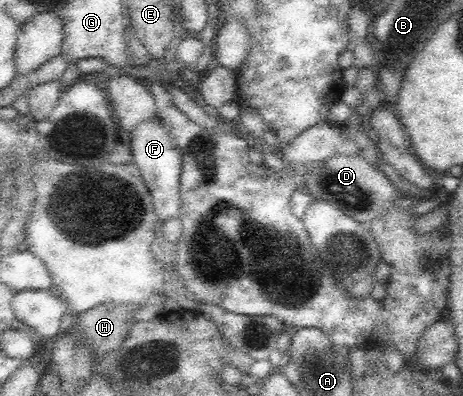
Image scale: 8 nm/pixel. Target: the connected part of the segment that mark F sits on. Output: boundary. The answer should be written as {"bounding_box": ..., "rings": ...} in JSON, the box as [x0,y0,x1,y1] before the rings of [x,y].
{"bounding_box":[131,116,182,222],"rings":[[[151,116],[147,120],[143,120],[141,124],[137,124],[131,130],[131,150],[132,161],[139,167],[139,172],[145,181],[146,187],[149,189],[152,196],[152,205],[154,211],[160,222],[171,220],[171,218],[179,218],[179,211],[181,210],[181,197],[180,197],[180,174],[182,173],[182,152],[175,146],[175,138],[169,132],[166,126],[163,126],[162,121],[157,116]]]}

